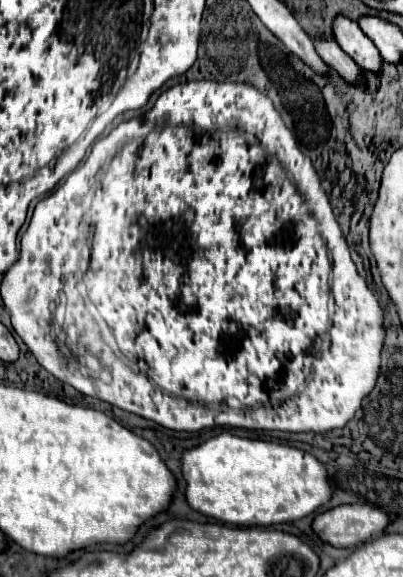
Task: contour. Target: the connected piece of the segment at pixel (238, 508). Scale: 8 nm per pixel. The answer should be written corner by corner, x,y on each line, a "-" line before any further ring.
226,431
190,451
184,451
182,471
184,471
184,479
188,483
186,497
188,497
190,507
208,517
214,517
222,523
230,523
230,525
268,527
268,525
298,521
306,515
314,513
318,507
326,505
334,493
332,483
328,479
326,465
322,461
318,461
312,453
302,451
298,447
282,445
282,443
236,437

